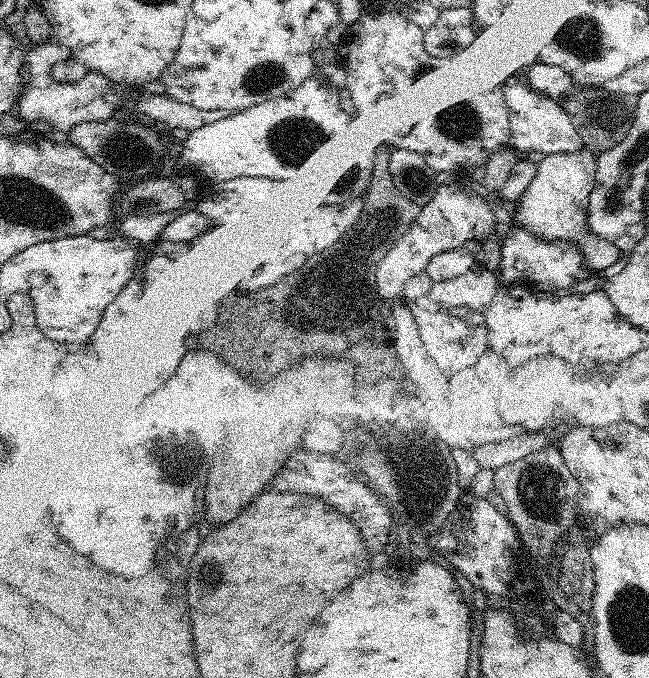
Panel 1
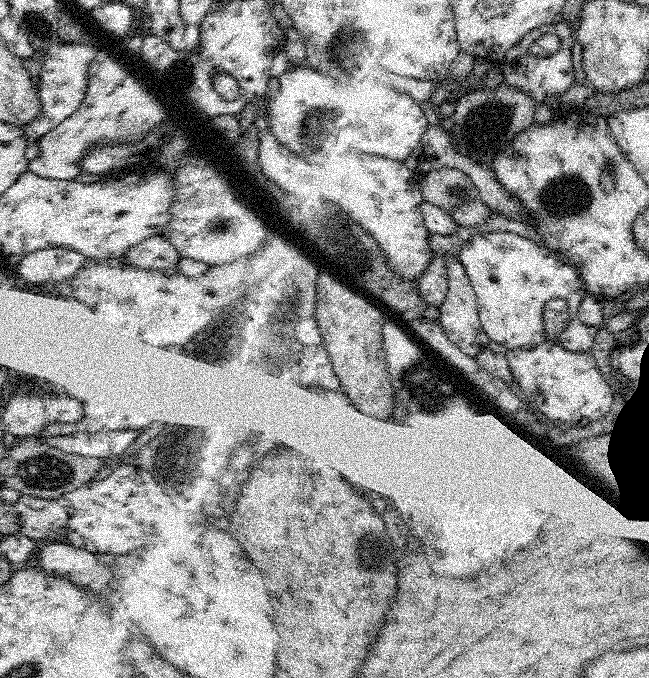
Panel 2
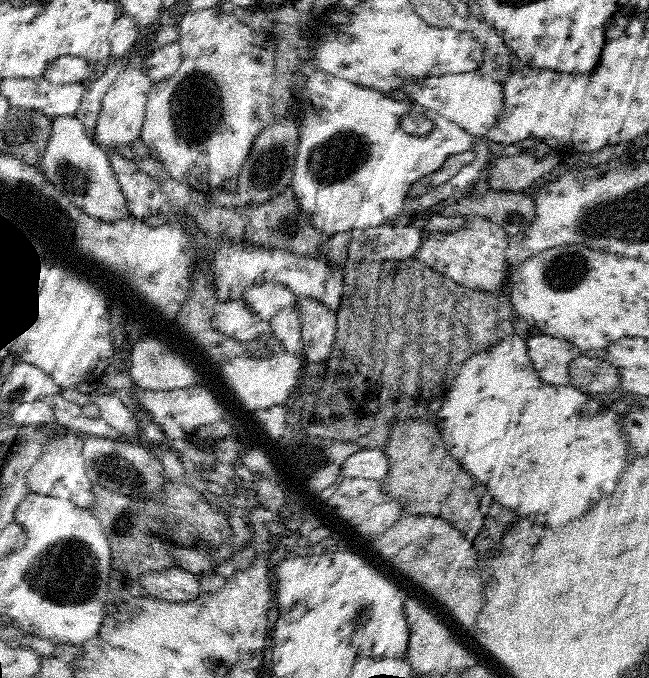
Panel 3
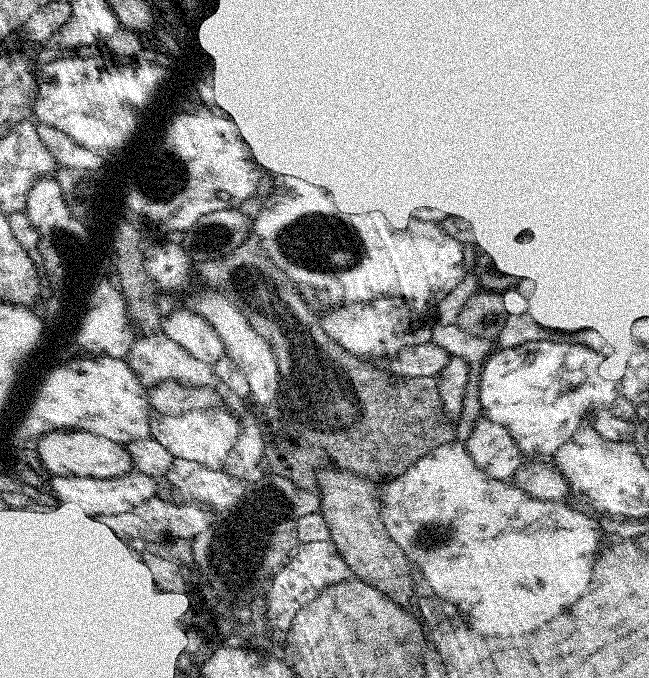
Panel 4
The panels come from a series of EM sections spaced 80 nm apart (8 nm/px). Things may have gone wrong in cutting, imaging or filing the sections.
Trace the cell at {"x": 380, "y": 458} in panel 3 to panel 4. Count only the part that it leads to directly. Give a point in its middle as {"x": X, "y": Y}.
{"x": 314, "y": 528}

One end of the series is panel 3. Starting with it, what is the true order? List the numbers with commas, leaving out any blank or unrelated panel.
3, 4, 1, 2

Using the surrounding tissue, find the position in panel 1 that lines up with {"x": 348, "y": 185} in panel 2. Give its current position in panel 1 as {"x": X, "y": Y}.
{"x": 304, "y": 238}

